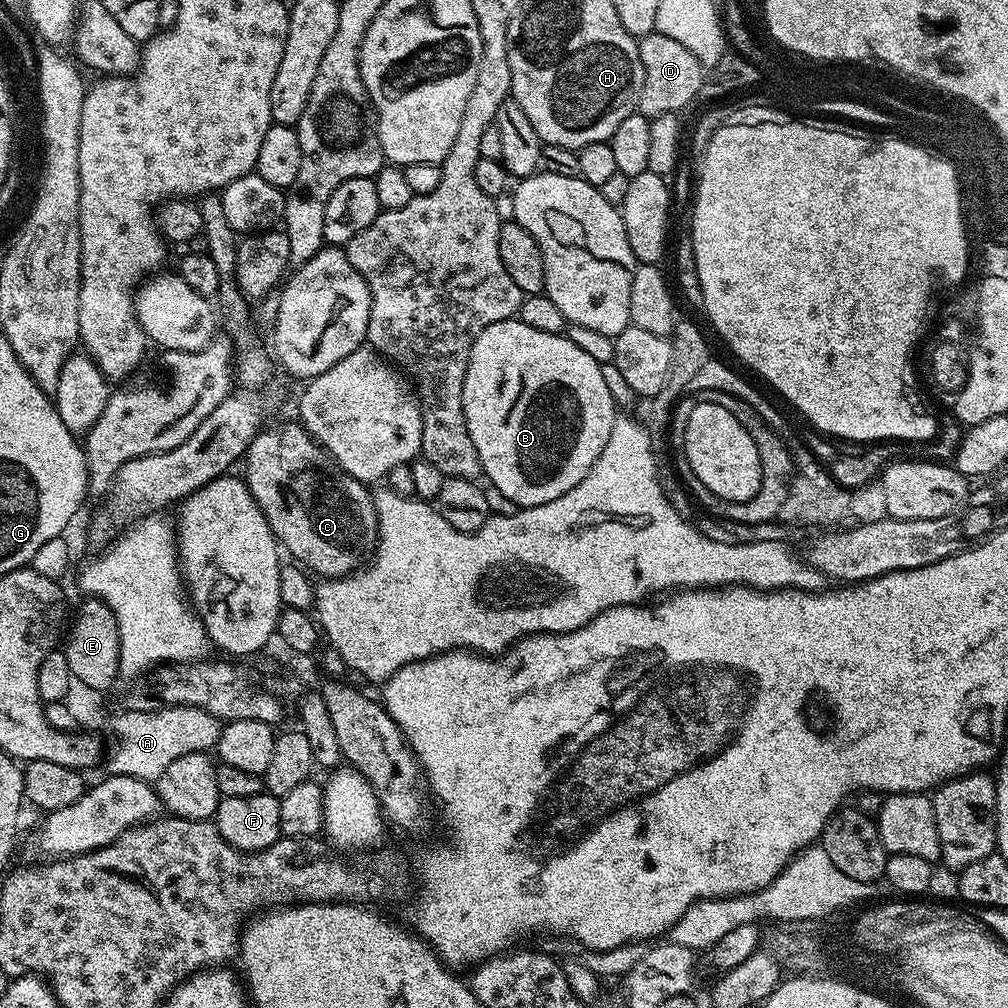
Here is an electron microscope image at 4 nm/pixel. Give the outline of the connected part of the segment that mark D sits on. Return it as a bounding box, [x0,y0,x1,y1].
[638,32,706,117]

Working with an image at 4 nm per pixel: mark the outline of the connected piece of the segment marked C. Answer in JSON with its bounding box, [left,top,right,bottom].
[242,422,378,578]

